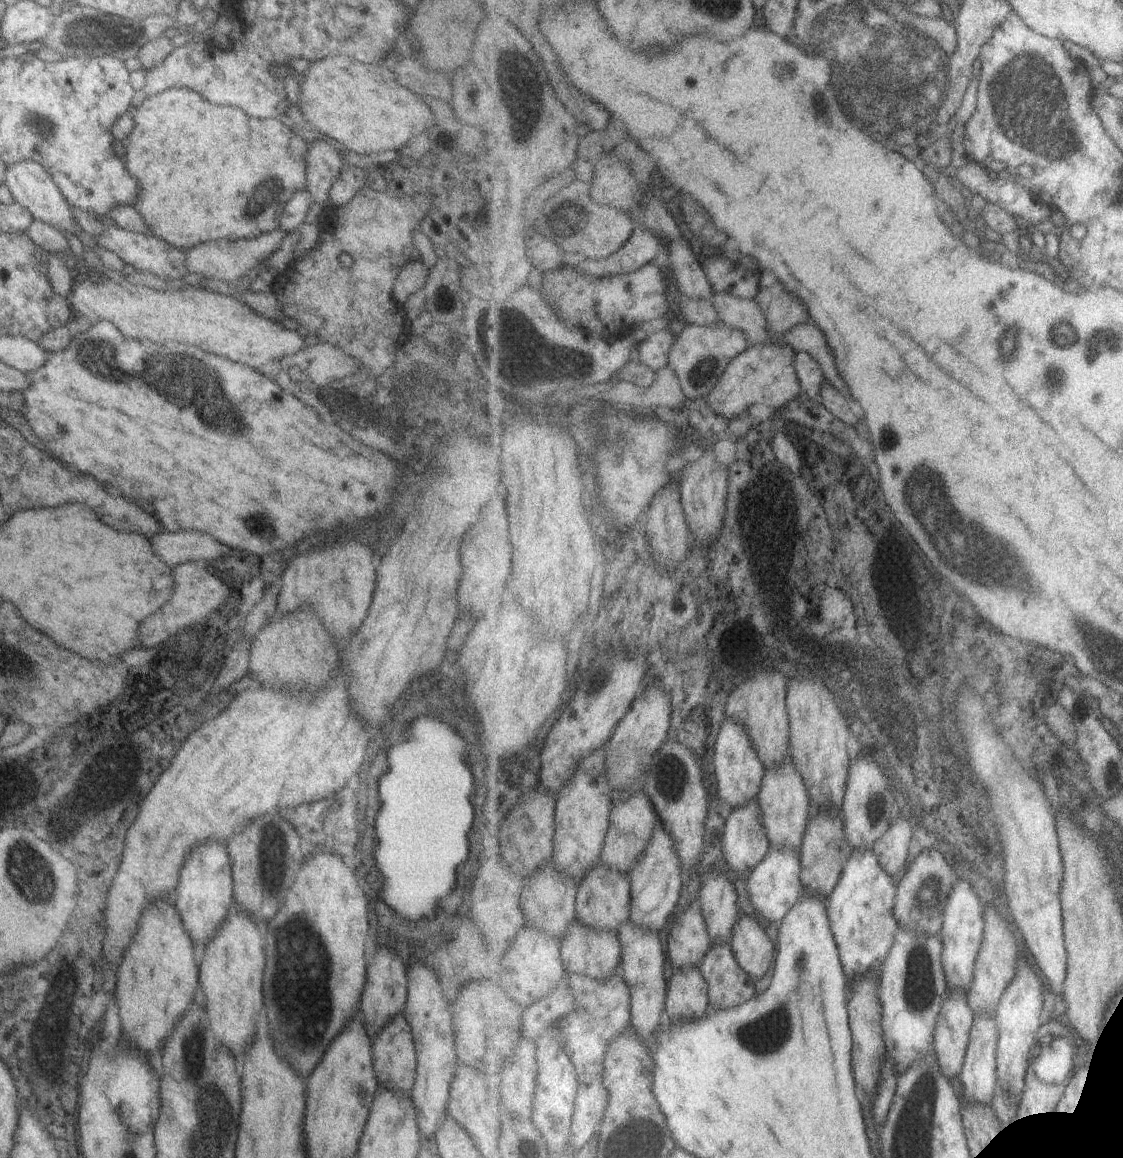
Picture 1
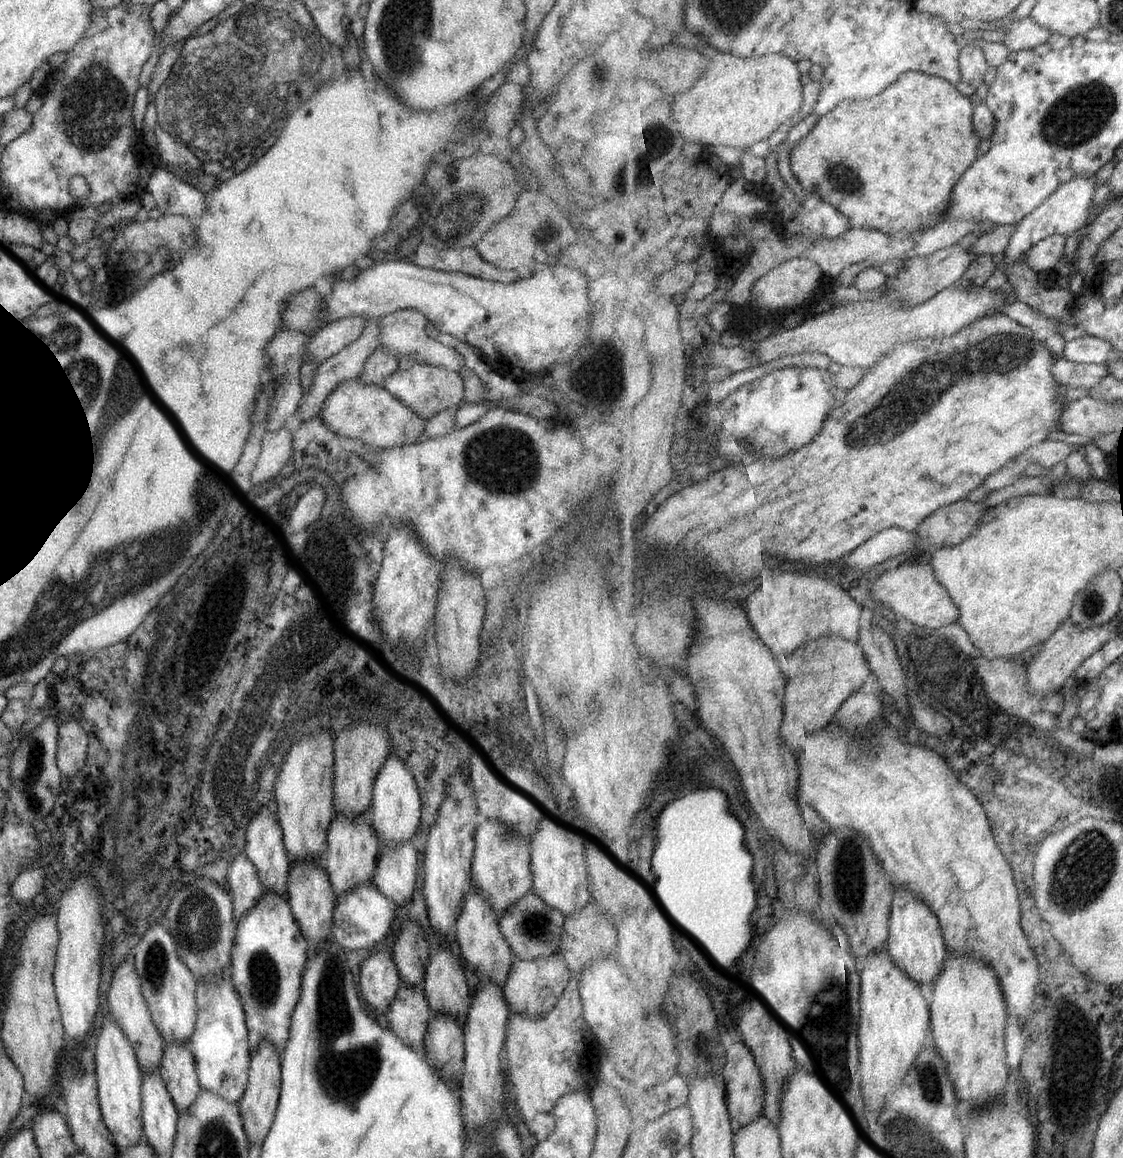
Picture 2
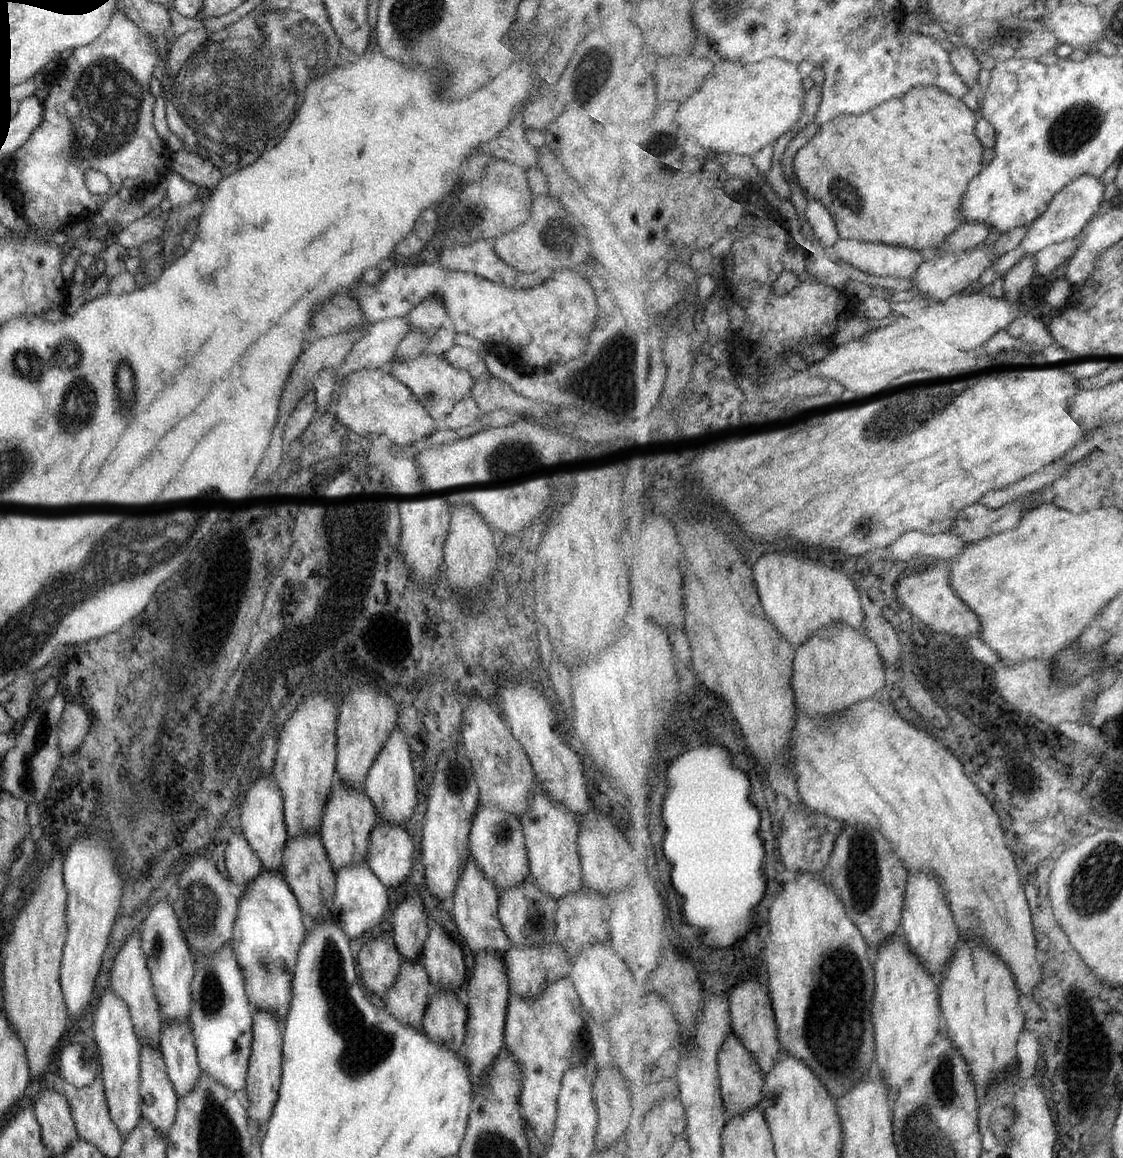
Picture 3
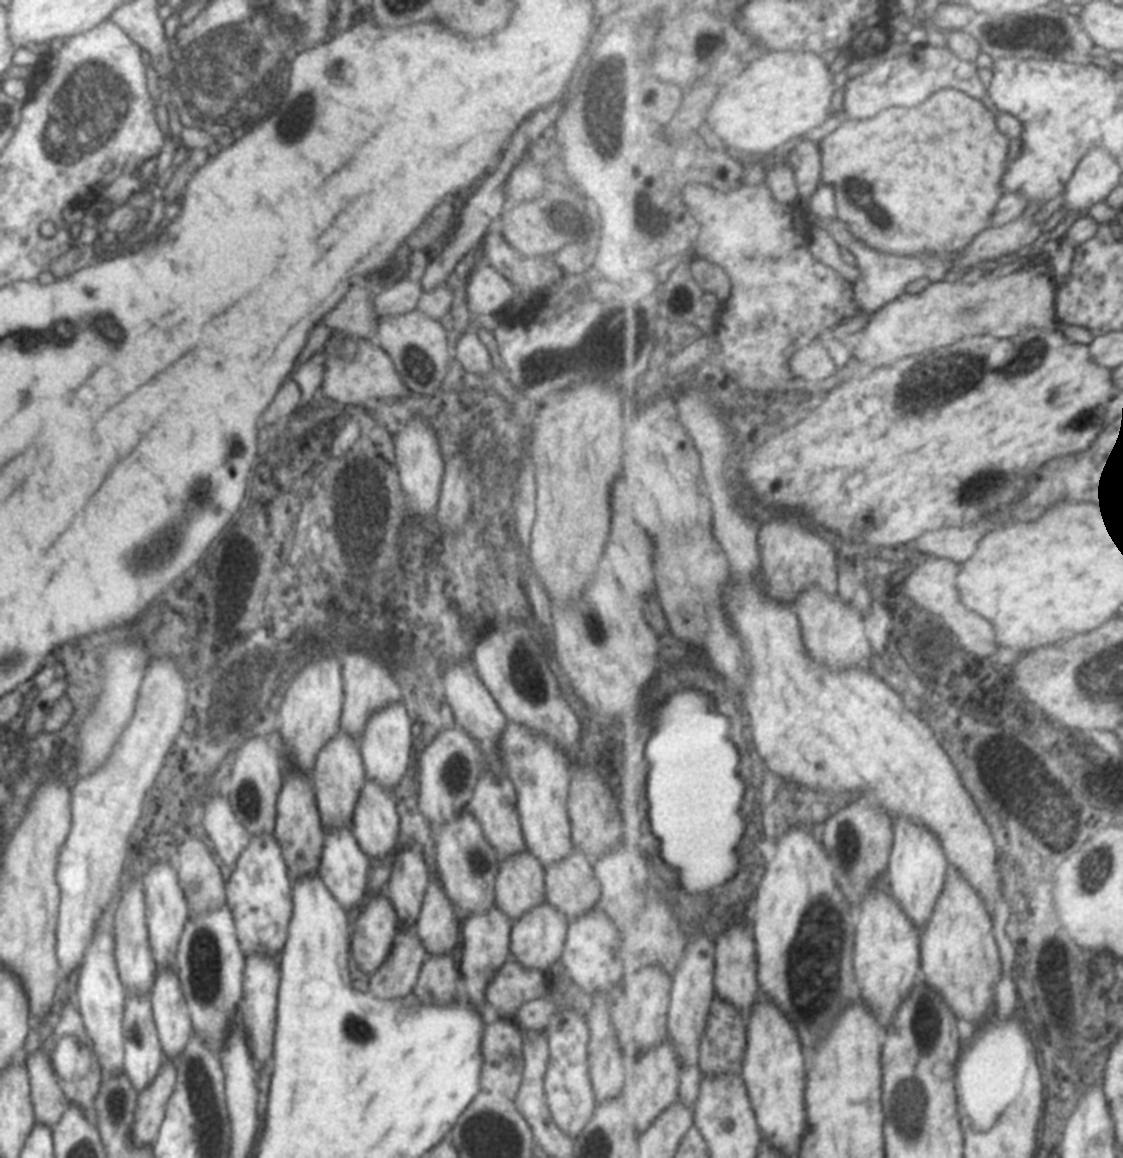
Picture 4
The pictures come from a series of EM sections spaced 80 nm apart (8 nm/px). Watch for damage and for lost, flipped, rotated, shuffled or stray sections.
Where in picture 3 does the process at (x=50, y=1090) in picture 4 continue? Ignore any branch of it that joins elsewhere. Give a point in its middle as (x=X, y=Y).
(x=52, y=1113)

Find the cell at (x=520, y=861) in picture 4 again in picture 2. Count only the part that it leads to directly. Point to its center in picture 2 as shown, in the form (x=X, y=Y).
(x=533, y=930)

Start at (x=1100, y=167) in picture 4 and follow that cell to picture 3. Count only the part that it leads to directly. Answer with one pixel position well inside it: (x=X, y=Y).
(x=1068, y=214)

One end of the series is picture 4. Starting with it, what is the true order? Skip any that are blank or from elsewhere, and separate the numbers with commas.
4, 1, 3, 2

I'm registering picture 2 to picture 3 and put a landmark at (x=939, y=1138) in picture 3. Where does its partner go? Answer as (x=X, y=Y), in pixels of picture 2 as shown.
(x=918, y=1132)

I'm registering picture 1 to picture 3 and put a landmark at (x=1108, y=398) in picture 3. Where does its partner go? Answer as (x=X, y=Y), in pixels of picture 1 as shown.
(x=3, y=416)

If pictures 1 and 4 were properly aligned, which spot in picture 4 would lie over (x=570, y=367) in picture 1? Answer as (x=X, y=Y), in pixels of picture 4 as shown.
(x=552, y=367)

